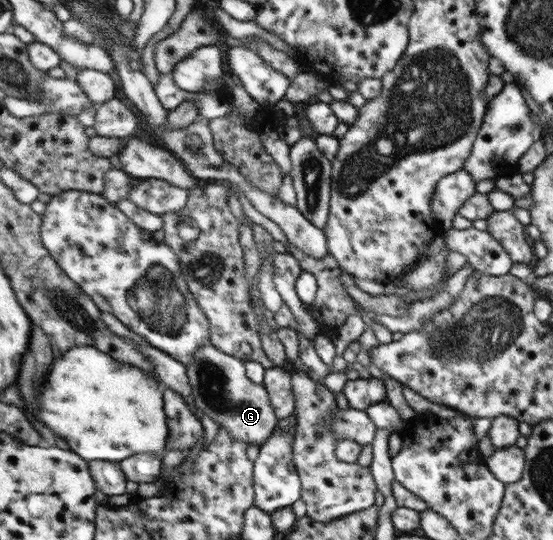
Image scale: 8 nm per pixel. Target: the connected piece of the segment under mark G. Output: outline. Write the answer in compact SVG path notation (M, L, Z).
M213 344L195 352L194 363L186 367L195 404L235 441L263 445L275 432L279 418L264 385L255 384L246 375L246 363L219 350Z

